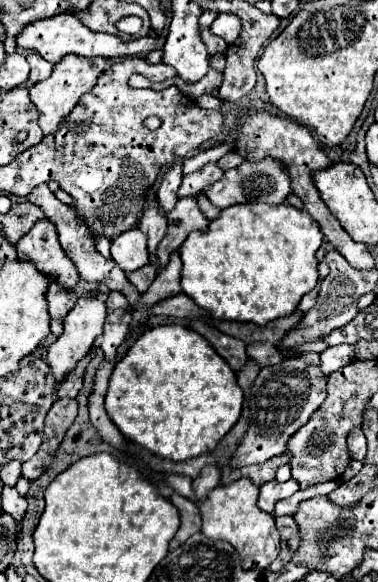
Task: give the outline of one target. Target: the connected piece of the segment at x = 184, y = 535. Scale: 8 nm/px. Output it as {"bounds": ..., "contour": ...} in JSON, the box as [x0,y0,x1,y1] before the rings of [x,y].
{"bounds":[170,493,202,549],"contour":[[[174,493],[174,495],[172,495],[172,503],[174,503],[174,505],[178,507],[178,511],[180,511],[180,529],[176,531],[174,539],[170,541],[170,549],[176,549],[176,547],[180,547],[188,537],[192,537],[194,533],[200,531],[202,519],[200,519],[198,507],[196,507],[190,499],[180,497],[178,493]]]}

